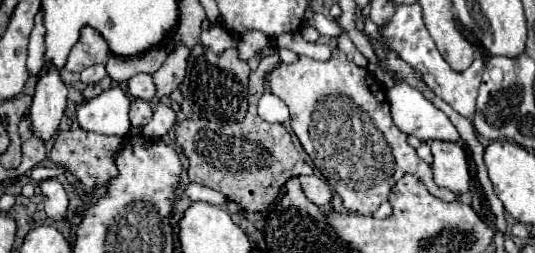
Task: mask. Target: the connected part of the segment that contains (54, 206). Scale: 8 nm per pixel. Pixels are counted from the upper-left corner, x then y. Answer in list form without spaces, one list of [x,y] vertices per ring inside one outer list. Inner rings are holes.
[[[43,179],[43,183],[39,183],[41,193],[45,197],[45,213],[51,219],[63,219],[65,211],[67,211],[67,193],[63,189],[63,185],[57,179]]]

